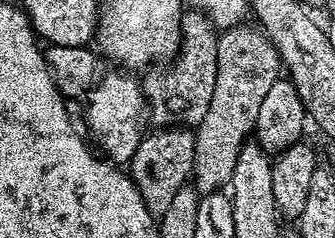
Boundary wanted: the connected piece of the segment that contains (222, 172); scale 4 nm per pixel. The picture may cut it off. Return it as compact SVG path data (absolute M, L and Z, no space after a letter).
M260 28L226 29L217 38L217 62L219 71L215 75L215 92L211 94L211 104L203 123L195 126L194 167L192 180L198 194L204 195L221 191L230 184L232 172L240 149L250 140L259 119L259 107L271 83L282 76L281 56L271 39Z

